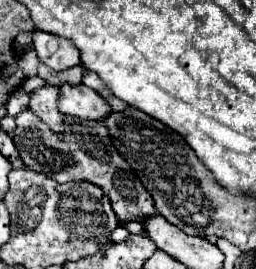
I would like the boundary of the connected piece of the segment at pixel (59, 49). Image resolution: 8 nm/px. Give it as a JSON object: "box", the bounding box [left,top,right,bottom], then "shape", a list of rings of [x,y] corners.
{"box":[31,30,79,70],"shape":[[[33,30],[31,36],[39,60],[45,62],[49,68],[65,70],[79,64],[79,50],[69,40],[43,30]]]}

